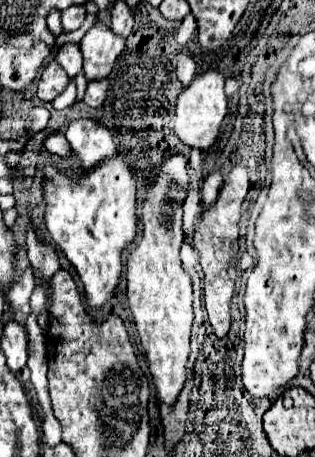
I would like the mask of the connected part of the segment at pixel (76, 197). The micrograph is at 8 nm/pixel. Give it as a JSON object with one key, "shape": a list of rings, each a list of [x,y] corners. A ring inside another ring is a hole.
{"shape":[[[51,154],[46,162],[44,172],[51,182],[43,186],[43,196],[47,202],[45,224],[51,238],[75,266],[83,282],[87,304],[91,308],[103,308],[113,296],[123,274],[121,254],[137,236],[139,218],[135,208],[135,178],[121,156],[113,156],[81,180],[67,180],[64,174],[57,172],[54,164],[69,158],[71,156]]]}

